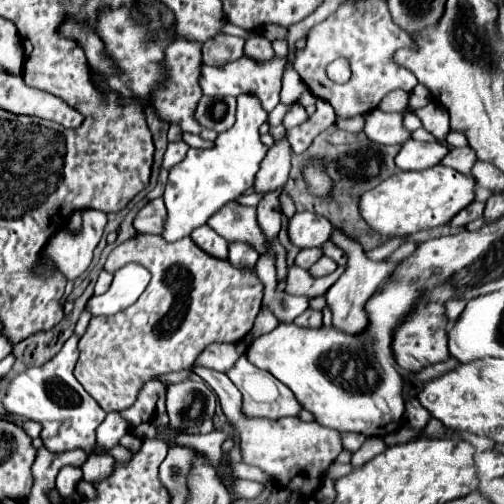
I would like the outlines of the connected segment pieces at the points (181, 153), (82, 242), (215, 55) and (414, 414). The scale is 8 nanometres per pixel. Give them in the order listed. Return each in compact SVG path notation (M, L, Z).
M183 141L169 143L167 153L165 153L165 159L163 159L163 167L165 167L165 169L169 169L169 167L177 165L177 163L179 163L179 161L185 157L187 149L189 149L189 145L187 145L187 143L183 143Z
M85 211L79 233L61 231L48 243L48 256L67 279L77 279L87 271L93 259L93 249L97 247L107 215L101 211Z
M215 35L203 45L203 63L205 65L225 65L243 57L245 39L231 35Z
M415 397L407 401L405 407L405 425L411 429L423 429L425 423L431 419L429 411Z

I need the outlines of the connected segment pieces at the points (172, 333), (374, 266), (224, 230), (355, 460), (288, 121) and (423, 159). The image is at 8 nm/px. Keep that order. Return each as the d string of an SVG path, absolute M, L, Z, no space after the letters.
M135 235L113 249L105 269L113 273L121 263L129 261L141 263L151 273L147 289L125 311L109 317L91 317L87 331L79 341L79 361L75 365L75 377L107 413L131 407L145 381L165 373L191 369L197 355L209 343L239 343L253 327L263 299L263 283L255 271L237 271L235 267L229 267L227 259L223 261L205 255L189 237L179 239L177 243L161 243L157 235Z
M339 227L333 229L333 245L337 245L339 249L343 249L347 253L347 267L341 273L341 277L329 287L329 291L325 293L327 303L333 311L333 325L341 327L341 331L345 333L361 333L361 329L365 329L365 301L375 293L375 289L391 275L391 271L397 267L397 263L375 263L371 261L361 243L357 243L355 239L351 239L347 233L343 233Z
M227 203L213 219L209 219L209 227L215 229L227 243L249 243L259 255L273 253L275 255L275 269L277 281L287 279L287 253L285 247L275 237L269 241L259 223L257 223L257 209L255 207L237 207L237 203Z
M376 436L368 437L363 446L353 453L351 465L353 467L361 467L373 457L385 451L387 446L382 439L382 437Z
M297 101L297 103L293 103L293 105L289 107L289 111L285 113L285 117L283 117L283 127L285 127L285 129L297 127L297 125L301 125L305 119L307 119L307 111L303 105Z
M405 141L395 163L403 171L417 171L417 169L429 169L441 163L441 159L449 153L449 147L433 141L433 143L423 143L423 141Z

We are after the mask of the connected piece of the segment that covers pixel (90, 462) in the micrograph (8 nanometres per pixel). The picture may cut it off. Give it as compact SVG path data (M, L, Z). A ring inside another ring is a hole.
M89 455L87 461L81 465L83 479L89 481L89 483L105 479L113 471L114 463L115 459L110 455Z

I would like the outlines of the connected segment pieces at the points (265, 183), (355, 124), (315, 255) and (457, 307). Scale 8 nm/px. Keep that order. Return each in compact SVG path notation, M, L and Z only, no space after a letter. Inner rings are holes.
M281 139L269 149L267 157L261 161L261 169L257 171L257 177L255 177L255 193L265 195L269 191L283 189L283 185L287 183L289 169L291 169L289 143Z
M337 117L335 119L335 125L339 127L339 129L343 129L343 131L363 131L363 117L349 117L349 119L345 119L345 117Z
M301 249L295 263L303 269L309 269L315 261L319 261L323 257L323 251L321 249Z
M459 299L459 301L451 301L449 305L445 305L445 317L447 317L447 323L453 323L453 321L461 315L463 309L465 309L465 303L461 303L461 299Z

